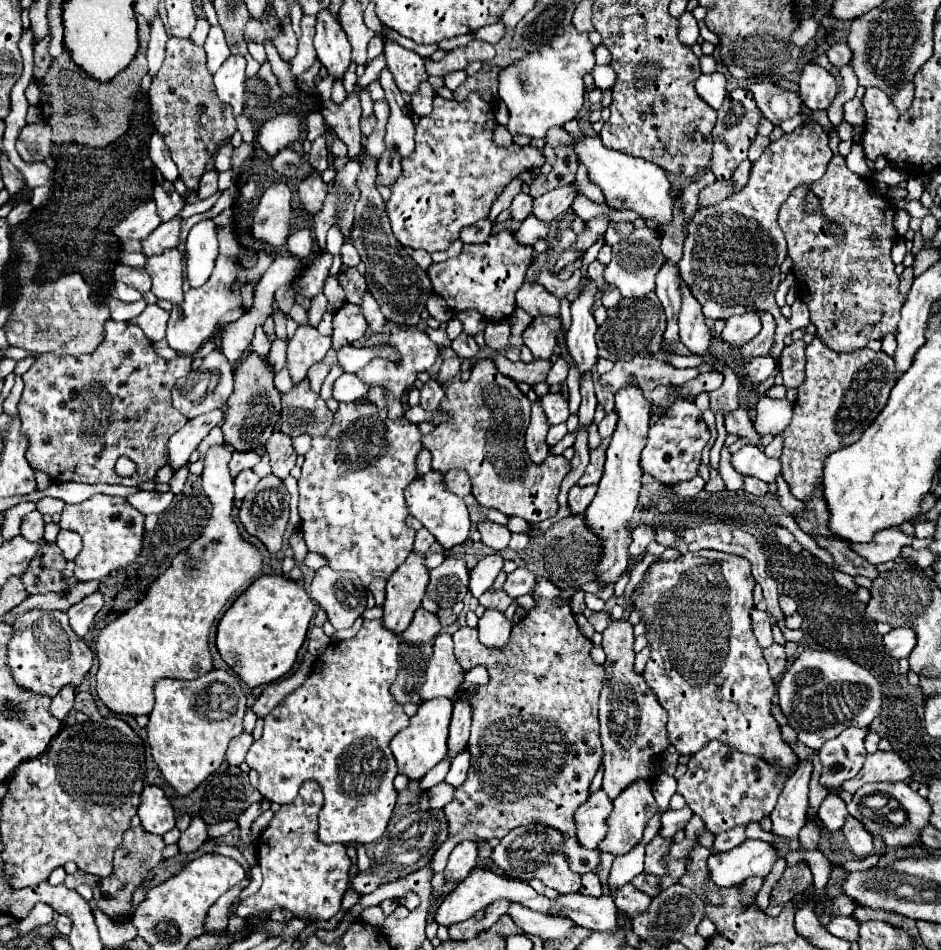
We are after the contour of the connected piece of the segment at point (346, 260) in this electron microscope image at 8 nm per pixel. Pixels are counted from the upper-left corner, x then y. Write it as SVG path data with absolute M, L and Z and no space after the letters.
M345 241L343 243L343 247L341 247L341 261L343 261L343 265L345 267L357 267L359 265L359 253L357 253L357 249L353 247L353 243L351 241Z

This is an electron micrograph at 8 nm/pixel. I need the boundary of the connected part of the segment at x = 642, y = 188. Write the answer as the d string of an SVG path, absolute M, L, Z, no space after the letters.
M583 137L579 143L575 143L575 153L577 153L579 161L587 167L589 181L595 183L597 187L601 187L601 191L605 193L605 199L611 201L611 205L615 205L619 209L637 211L643 219L653 217L659 223L671 221L675 197L669 195L671 183L663 169L659 169L657 165L643 161L639 157L627 157L625 153L611 151L611 149L603 147L599 137Z

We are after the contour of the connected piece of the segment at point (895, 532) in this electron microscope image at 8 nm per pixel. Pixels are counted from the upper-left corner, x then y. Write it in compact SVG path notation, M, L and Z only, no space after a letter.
M889 527L879 531L869 545L849 545L853 551L857 551L861 557L865 557L869 563L885 563L891 559L897 559L901 555L903 547L909 547L913 541L911 535L905 535L899 527Z

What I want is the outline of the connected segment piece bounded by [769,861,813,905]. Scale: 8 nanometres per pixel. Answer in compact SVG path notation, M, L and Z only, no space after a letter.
M805 861L797 863L795 867L787 867L783 871L783 877L771 889L769 901L773 905L785 905L787 901L795 899L797 895L803 895L811 883L813 883L813 875Z

